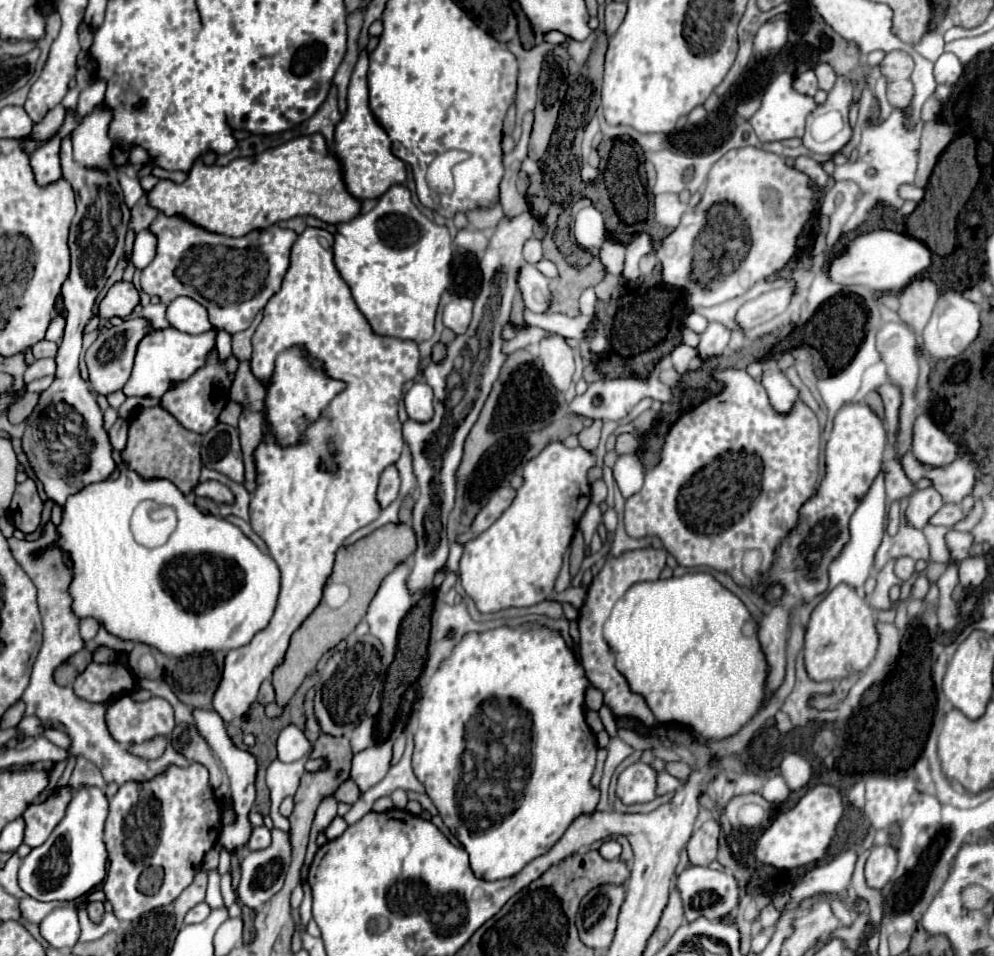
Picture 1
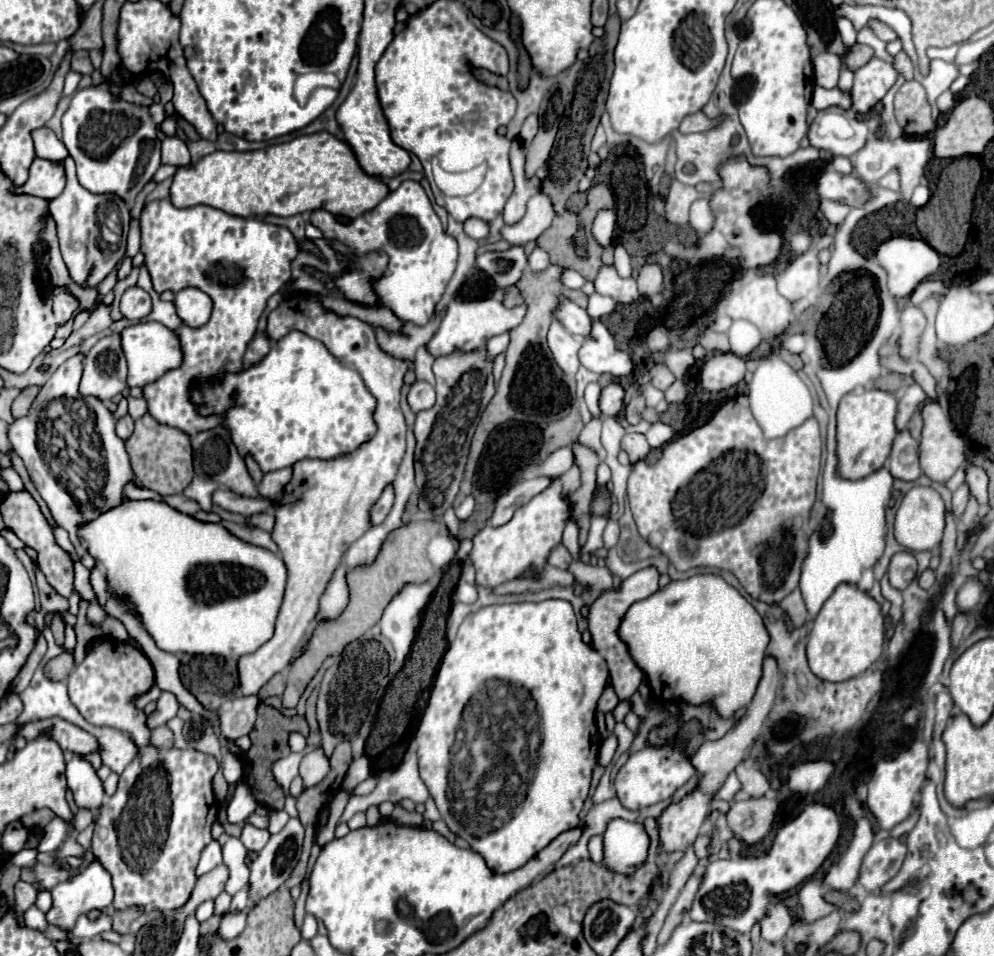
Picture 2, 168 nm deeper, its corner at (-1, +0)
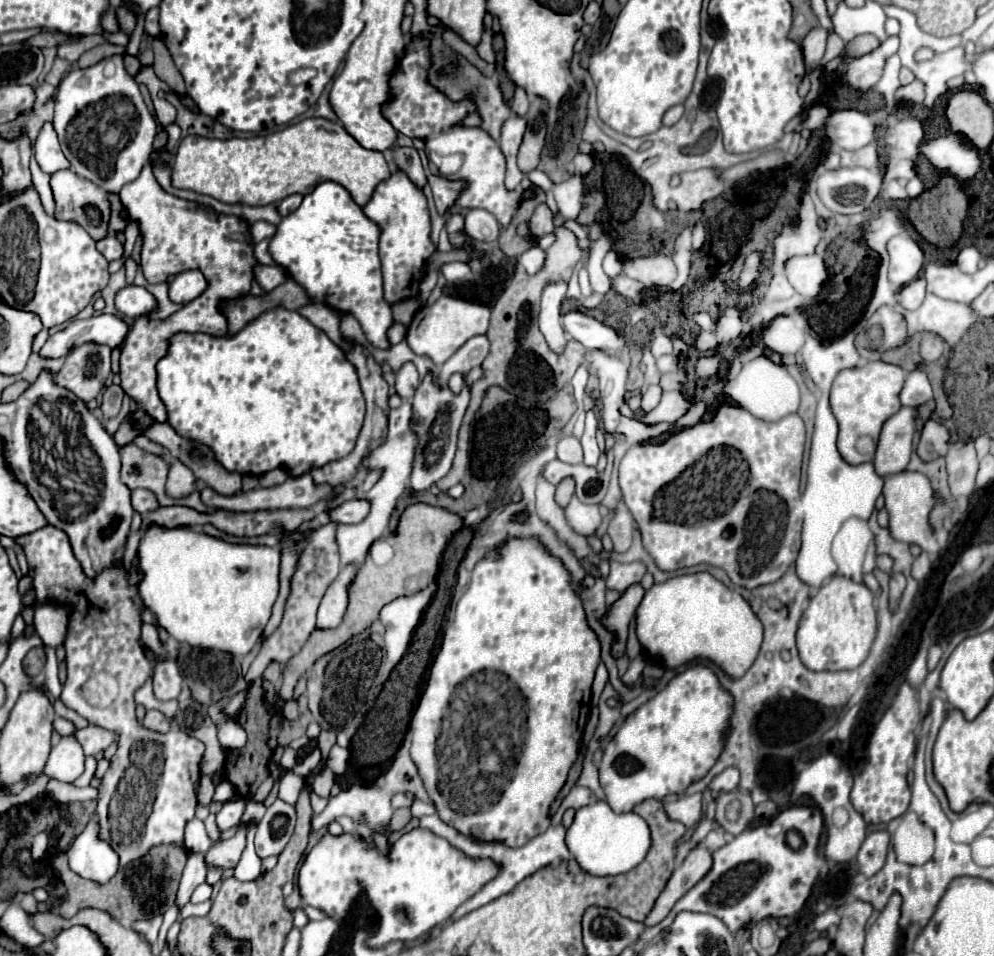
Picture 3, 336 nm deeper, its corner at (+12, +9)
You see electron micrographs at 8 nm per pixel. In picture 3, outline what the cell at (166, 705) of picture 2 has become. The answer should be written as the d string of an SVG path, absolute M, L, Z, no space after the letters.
M175 656L165 658L165 660L155 664L153 690L155 690L155 696L159 700L177 698L181 694L181 684L183 684L183 678L181 678L181 672L179 672Z

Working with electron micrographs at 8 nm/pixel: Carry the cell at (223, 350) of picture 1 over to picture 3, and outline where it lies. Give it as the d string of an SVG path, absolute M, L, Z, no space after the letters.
M185 270L171 280L169 298L177 304L187 304L201 296L207 288L207 280L199 270Z

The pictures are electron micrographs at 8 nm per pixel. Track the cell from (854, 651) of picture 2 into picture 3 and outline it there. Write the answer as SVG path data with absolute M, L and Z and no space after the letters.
M833 576L829 582L825 582L809 600L809 606L805 608L801 616L801 624L797 630L797 648L803 664L809 670L851 670L857 668L869 654L869 648L877 634L877 612L873 604L875 596L863 582L853 582L845 576Z

